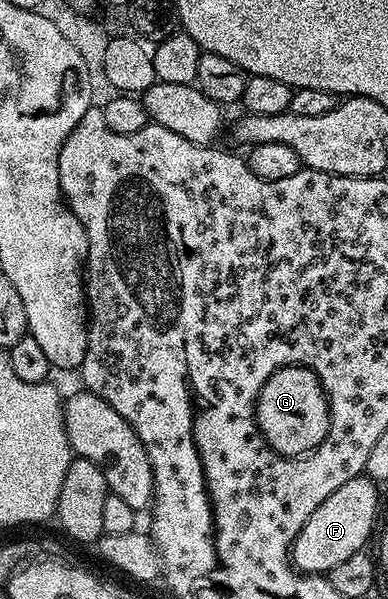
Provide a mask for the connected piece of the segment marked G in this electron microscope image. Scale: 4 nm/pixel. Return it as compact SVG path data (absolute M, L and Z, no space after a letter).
M295 364L271 374L255 401L255 424L264 444L279 455L298 458L318 448L328 435L331 416L327 396L315 372Z

